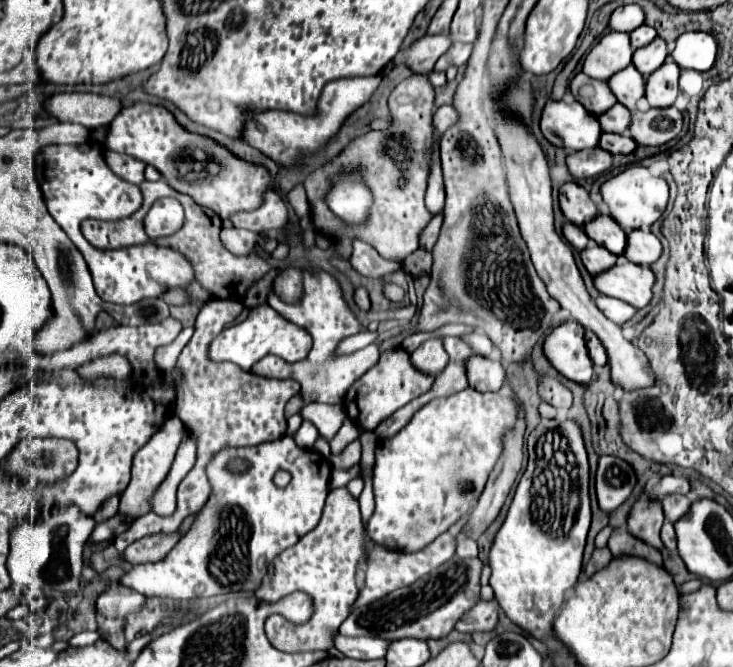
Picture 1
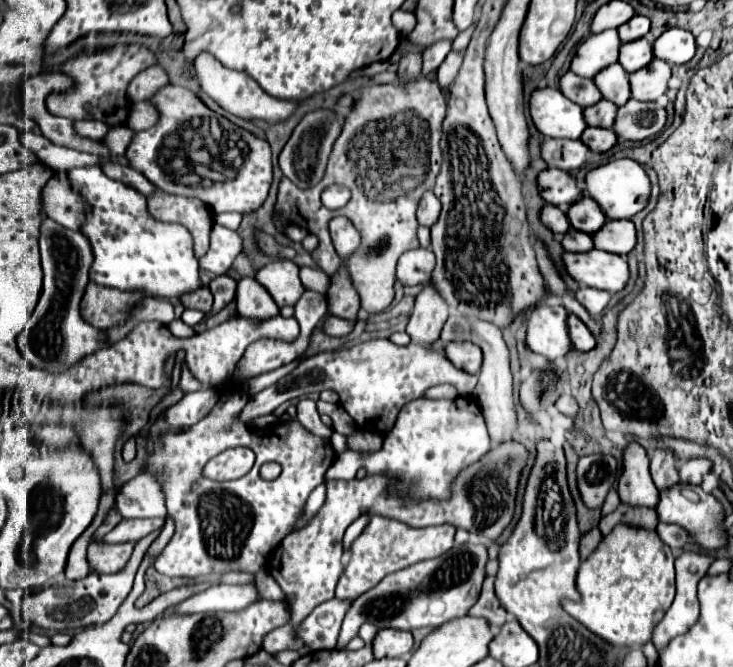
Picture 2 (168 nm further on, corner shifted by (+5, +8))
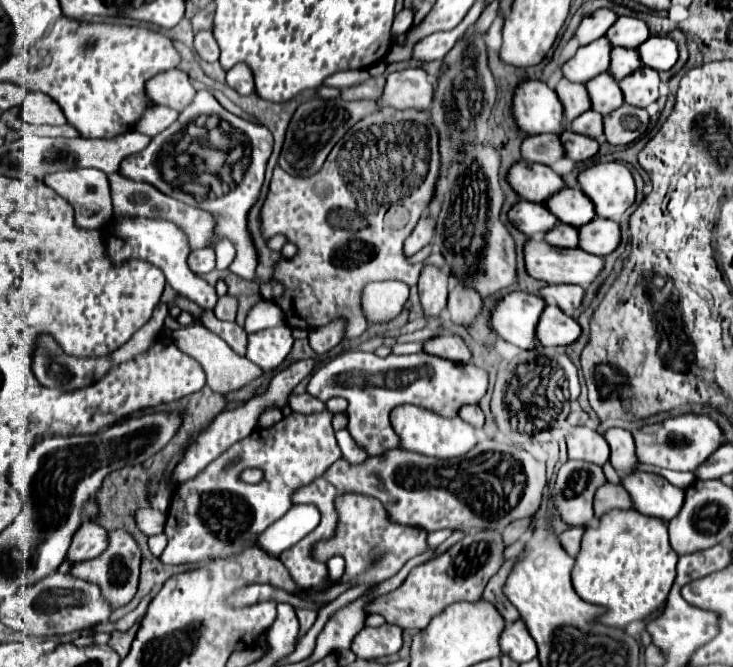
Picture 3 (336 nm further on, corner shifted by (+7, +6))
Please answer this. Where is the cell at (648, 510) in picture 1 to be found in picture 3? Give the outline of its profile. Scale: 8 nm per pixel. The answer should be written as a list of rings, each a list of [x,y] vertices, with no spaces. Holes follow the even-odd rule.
[[[611,427],[605,431],[605,439],[611,447],[611,463],[617,469],[619,475],[629,475],[635,465],[637,465],[637,457],[635,457],[635,445],[633,445],[633,437],[629,431],[619,429],[619,427]]]

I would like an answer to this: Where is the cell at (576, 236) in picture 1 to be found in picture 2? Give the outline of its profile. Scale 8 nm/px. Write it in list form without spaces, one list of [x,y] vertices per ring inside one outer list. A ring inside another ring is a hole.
[[[545,205],[543,211],[541,211],[541,221],[553,231],[553,233],[559,233],[559,235],[565,235],[571,227],[567,215],[555,207],[555,205]]]

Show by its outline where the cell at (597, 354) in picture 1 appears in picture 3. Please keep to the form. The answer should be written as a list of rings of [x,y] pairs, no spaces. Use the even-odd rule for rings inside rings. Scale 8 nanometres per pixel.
[[[547,305],[541,313],[541,321],[537,323],[537,341],[543,347],[559,347],[569,345],[581,335],[581,327],[575,319],[561,313],[561,309]]]

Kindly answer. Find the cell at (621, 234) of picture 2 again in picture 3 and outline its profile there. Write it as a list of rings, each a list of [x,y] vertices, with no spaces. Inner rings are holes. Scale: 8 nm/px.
[[[595,217],[593,221],[589,221],[589,225],[583,225],[579,229],[579,237],[581,237],[579,247],[585,249],[587,253],[609,255],[619,245],[621,233],[615,221]]]

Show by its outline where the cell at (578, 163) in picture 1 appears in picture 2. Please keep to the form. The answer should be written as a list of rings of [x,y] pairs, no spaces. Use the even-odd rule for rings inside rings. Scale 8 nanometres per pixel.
[[[545,139],[541,145],[541,155],[549,167],[563,171],[581,169],[587,161],[589,147],[581,139]]]

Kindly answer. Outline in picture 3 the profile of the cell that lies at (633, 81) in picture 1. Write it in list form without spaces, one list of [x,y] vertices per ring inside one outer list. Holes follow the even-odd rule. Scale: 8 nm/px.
[[[609,73],[593,77],[589,83],[585,83],[585,87],[591,99],[591,109],[601,115],[607,115],[623,105],[623,93]]]

